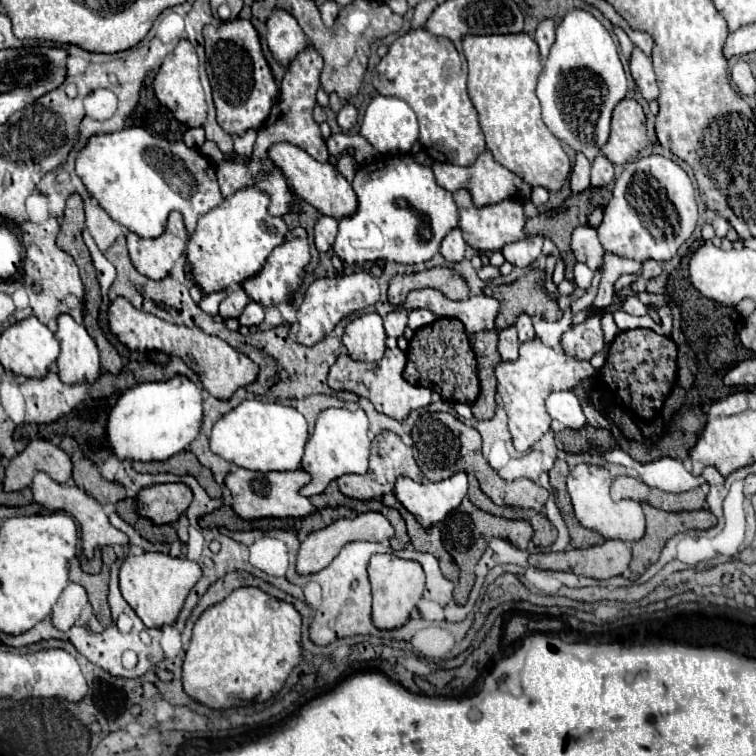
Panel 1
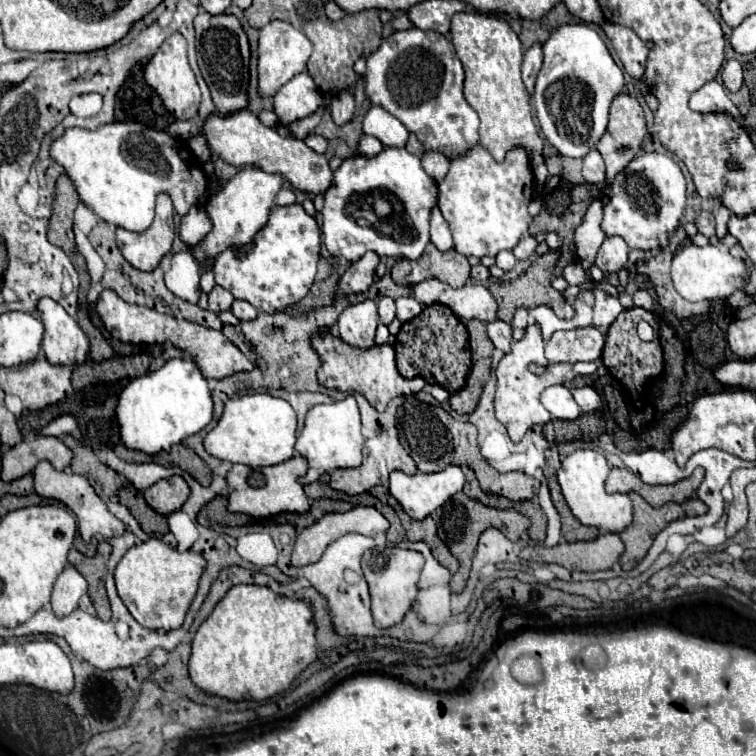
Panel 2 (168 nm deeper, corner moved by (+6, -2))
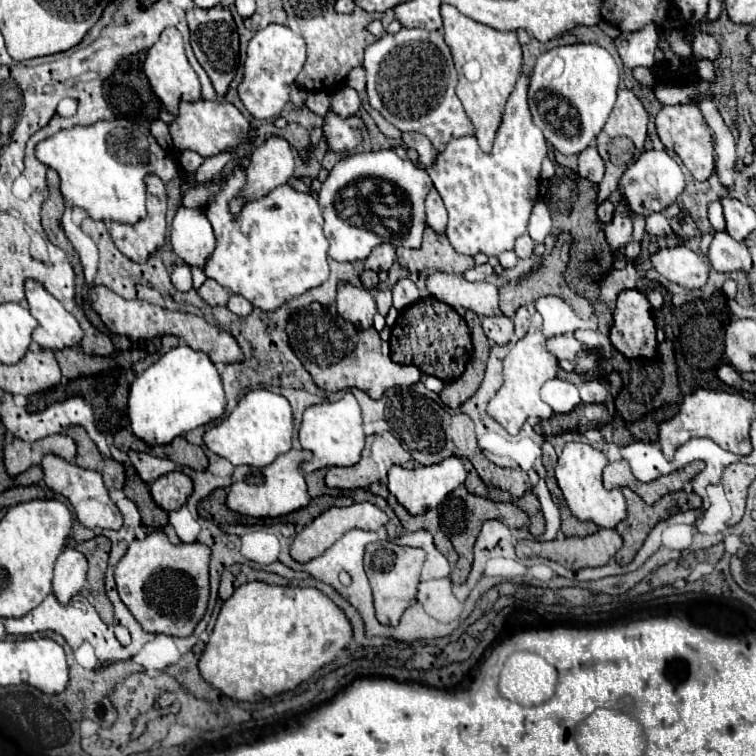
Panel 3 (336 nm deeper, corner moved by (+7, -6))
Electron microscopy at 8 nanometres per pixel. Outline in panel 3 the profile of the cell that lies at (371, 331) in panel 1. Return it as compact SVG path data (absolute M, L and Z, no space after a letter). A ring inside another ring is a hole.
M339 285L337 291L337 313L353 323L357 329L369 329L373 325L373 315L377 313L375 301L367 289L353 285Z

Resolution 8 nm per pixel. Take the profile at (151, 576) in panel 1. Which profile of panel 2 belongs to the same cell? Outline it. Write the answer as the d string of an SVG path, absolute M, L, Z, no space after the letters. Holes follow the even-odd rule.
M158 537L134 545L116 565L116 589L132 617L146 629L172 631L184 623L192 597L196 595L200 575L206 567L206 559L194 551L176 551L162 543Z

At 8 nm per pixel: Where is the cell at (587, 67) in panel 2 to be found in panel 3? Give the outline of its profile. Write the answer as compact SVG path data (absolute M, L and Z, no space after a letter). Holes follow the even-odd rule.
M575 43L545 51L531 73L529 109L545 139L563 155L579 155L595 143L619 89L619 67L607 49L595 43Z

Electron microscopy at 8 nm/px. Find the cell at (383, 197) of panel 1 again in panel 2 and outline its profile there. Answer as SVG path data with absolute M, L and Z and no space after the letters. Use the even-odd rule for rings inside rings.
M382 149L378 155L356 155L342 161L334 171L332 185L324 193L322 231L324 245L330 255L346 261L358 261L366 251L376 251L380 257L406 257L416 259L422 255L430 241L430 211L438 203L438 185L422 169L420 157L406 149Z

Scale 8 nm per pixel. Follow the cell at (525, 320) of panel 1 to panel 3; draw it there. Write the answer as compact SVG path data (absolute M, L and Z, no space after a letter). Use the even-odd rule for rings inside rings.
M521 307L515 317L513 317L513 323L515 323L515 337L521 339L527 335L527 327L529 327L529 313L525 307Z

